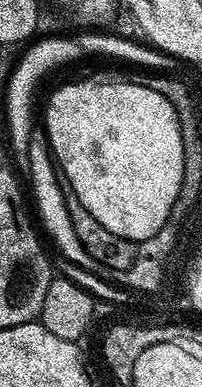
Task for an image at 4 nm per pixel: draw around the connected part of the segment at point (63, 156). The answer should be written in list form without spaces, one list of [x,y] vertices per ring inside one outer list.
[[[110,79],[110,81],[73,81],[70,85],[61,85],[53,94],[49,97],[49,102],[45,105],[45,133],[49,136],[49,145],[53,148],[52,156],[55,158],[56,164],[60,166],[66,173],[66,177],[73,177],[73,186],[77,188],[77,193],[81,193],[81,201],[84,205],[89,205],[89,209],[92,213],[97,213],[97,217],[101,221],[105,221],[105,226],[108,229],[117,229],[117,233],[121,233],[125,237],[149,237],[149,233],[153,233],[153,230],[162,228],[165,221],[168,219],[169,213],[172,211],[173,204],[176,201],[176,197],[179,195],[180,185],[183,183],[184,177],[184,151],[183,151],[183,137],[180,134],[181,125],[177,118],[175,107],[171,105],[166,97],[159,95],[159,91],[151,91],[151,87],[143,87],[139,83],[131,83],[130,81],[118,81],[116,79]]]

